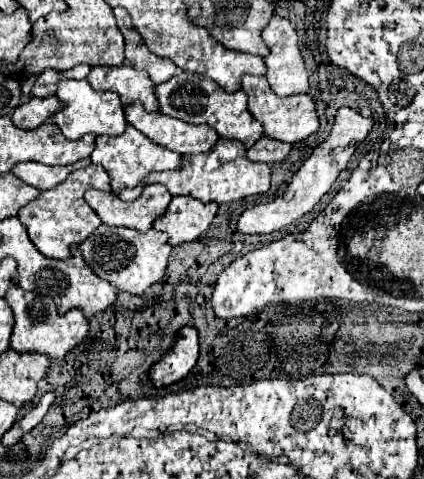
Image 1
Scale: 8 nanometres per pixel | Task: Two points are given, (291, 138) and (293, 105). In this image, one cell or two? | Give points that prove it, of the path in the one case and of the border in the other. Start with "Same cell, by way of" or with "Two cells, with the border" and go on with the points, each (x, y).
Same cell, by way of (284, 120)

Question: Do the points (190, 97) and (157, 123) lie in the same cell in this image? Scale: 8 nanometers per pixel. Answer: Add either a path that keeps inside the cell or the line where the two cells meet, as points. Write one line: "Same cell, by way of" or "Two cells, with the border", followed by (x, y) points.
Two cells, with the border (160, 111), (166, 116), (179, 118), (184, 122), (188, 122), (188, 124), (209, 126), (221, 137)

